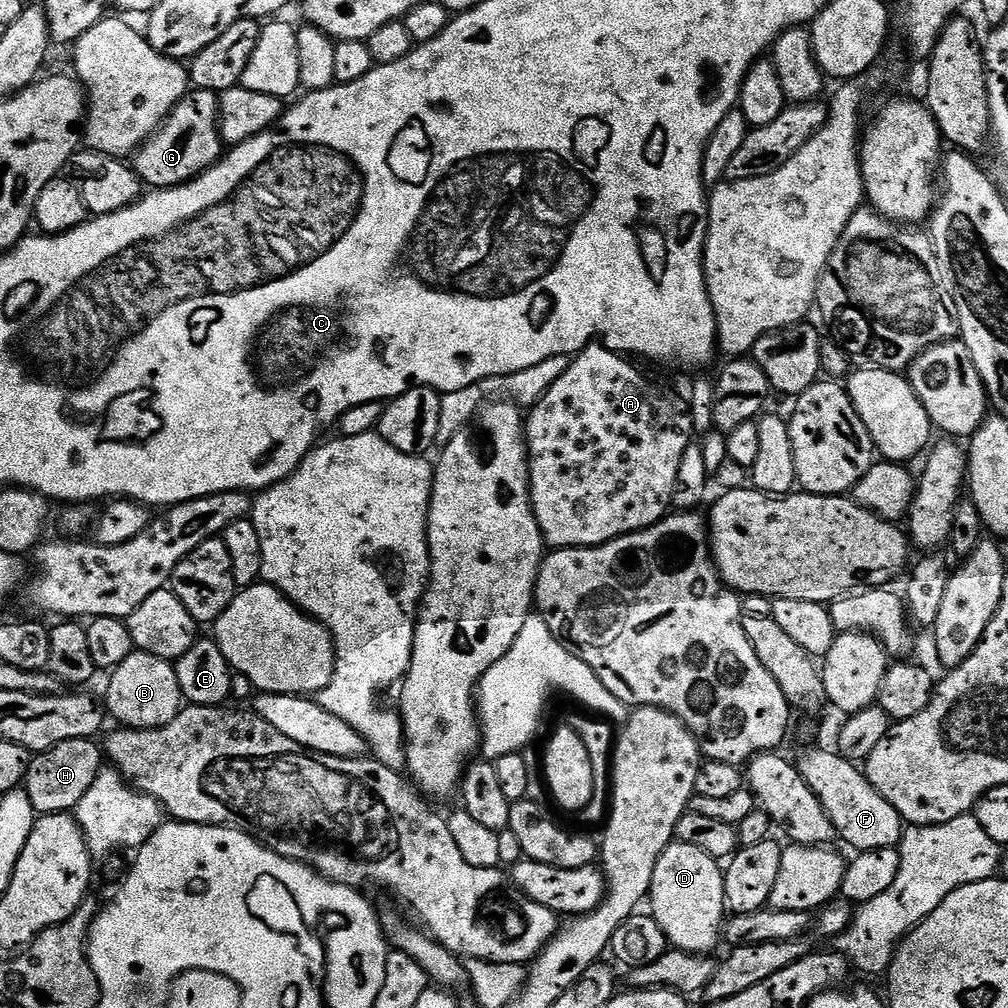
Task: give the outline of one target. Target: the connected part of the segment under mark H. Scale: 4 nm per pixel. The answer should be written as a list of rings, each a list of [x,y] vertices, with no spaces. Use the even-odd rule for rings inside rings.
[[[95,739],[67,740],[48,752],[37,755],[34,763],[28,770],[26,791],[32,799],[37,813],[51,814],[54,812],[71,813],[78,802],[94,786],[98,774],[102,770],[102,748],[96,745]]]

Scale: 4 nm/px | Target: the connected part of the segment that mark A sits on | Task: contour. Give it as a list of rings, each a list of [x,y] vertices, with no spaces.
[[[599,342],[589,344],[569,363],[566,374],[562,374],[562,378],[558,378],[558,382],[554,382],[554,386],[550,386],[550,390],[536,401],[534,407],[529,411],[533,412],[527,413],[526,435],[530,445],[532,507],[536,510],[540,527],[544,529],[545,541],[553,549],[592,548],[595,544],[605,544],[631,532],[641,532],[643,528],[654,526],[658,521],[664,519],[673,507],[682,458],[686,454],[689,444],[694,440],[690,404],[687,399],[679,400],[674,393],[667,392],[666,389],[659,388],[656,384],[651,384],[628,360],[631,359],[625,358],[619,352],[612,352]]]

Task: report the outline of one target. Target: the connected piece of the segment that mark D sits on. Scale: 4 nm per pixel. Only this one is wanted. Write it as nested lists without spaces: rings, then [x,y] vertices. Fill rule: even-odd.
[[[673,842],[660,855],[654,870],[650,893],[651,911],[666,930],[668,943],[681,952],[715,953],[720,931],[725,931],[728,895],[724,885],[725,869],[721,861],[693,844]]]

